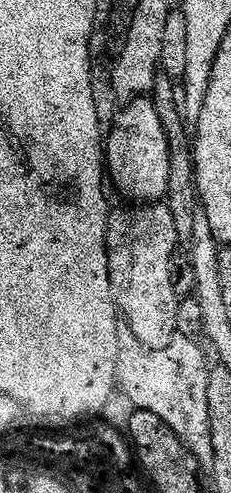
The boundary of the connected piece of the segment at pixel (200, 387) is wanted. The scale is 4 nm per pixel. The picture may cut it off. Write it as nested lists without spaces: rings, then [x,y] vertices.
[[[121,328],[116,364],[119,392],[124,392],[136,409],[145,409],[158,415],[158,419],[162,419],[162,423],[166,423],[166,427],[170,427],[170,431],[174,431],[174,435],[182,439],[182,443],[196,456],[201,467],[210,467],[214,463],[207,406],[209,370],[210,362],[204,358],[203,351],[184,335],[174,338],[170,347],[154,351],[138,343],[138,339],[128,328]]]

